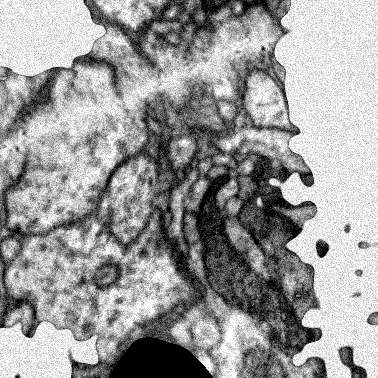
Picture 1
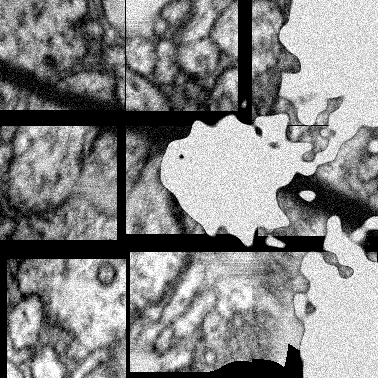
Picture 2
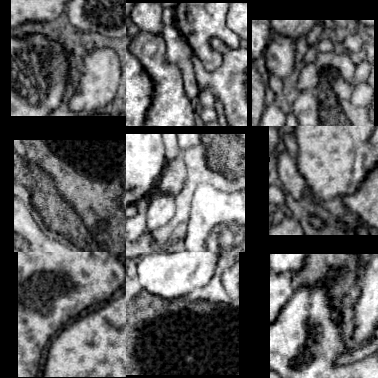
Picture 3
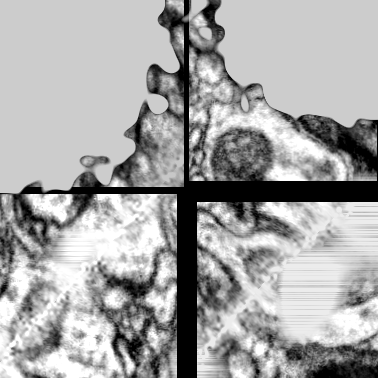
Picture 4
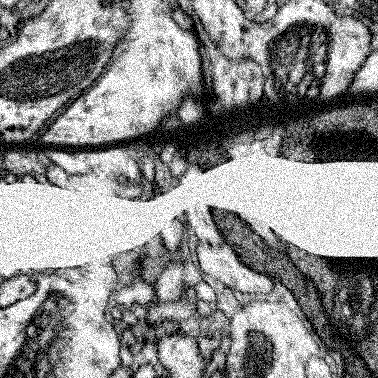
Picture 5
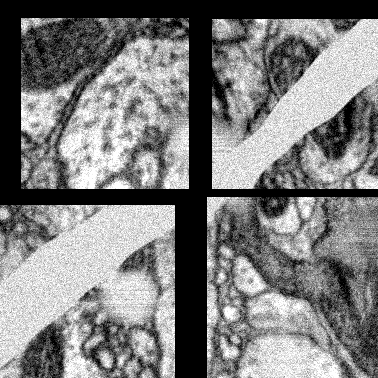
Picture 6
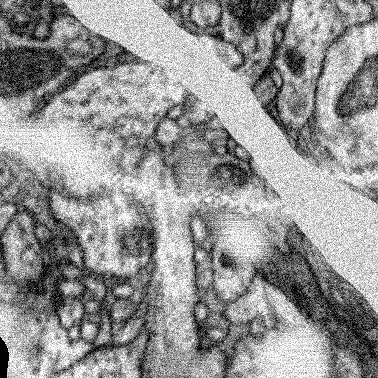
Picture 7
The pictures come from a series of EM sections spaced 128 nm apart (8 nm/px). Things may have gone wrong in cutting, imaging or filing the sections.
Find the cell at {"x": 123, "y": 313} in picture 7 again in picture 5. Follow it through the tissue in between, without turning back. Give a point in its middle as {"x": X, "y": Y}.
{"x": 188, "y": 368}

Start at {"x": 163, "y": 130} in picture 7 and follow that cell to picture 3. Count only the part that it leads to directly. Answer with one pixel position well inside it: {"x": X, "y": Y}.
{"x": 181, "y": 50}

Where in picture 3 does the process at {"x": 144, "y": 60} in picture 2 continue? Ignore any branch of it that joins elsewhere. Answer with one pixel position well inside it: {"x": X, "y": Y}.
{"x": 148, "y": 13}

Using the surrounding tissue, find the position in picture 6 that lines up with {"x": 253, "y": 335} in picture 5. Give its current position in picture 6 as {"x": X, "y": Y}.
{"x": 257, "y": 357}

